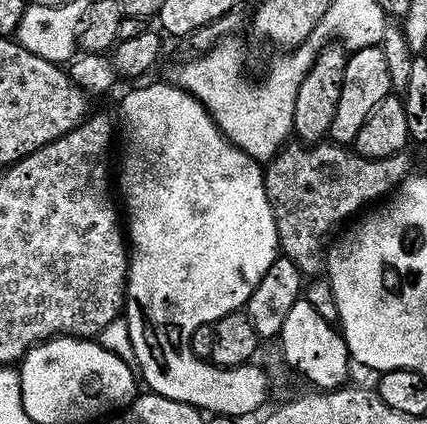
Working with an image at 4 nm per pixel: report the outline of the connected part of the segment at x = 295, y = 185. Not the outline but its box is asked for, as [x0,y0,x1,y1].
[264,139,411,275]

